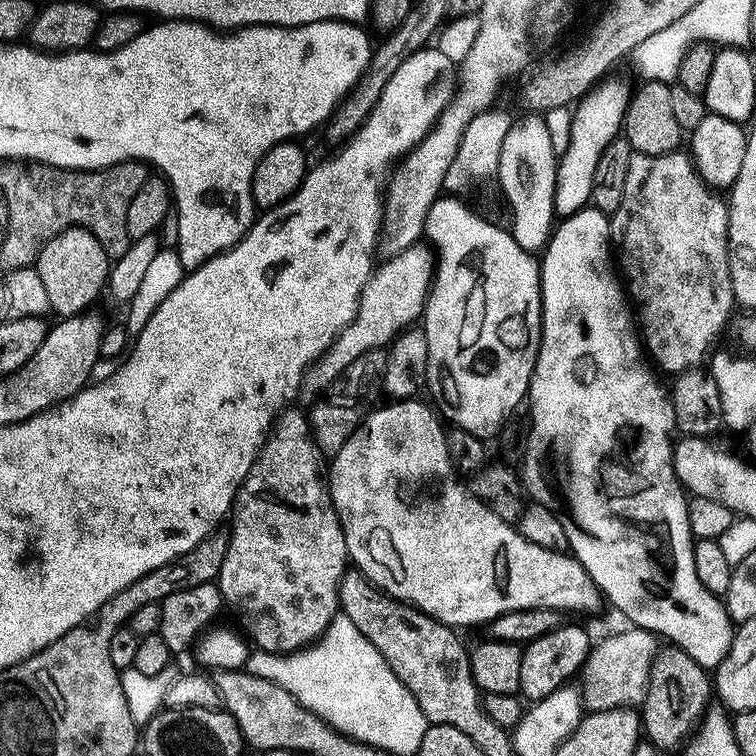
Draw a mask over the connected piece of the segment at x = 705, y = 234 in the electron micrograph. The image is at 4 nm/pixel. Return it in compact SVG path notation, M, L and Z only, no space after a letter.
M687 151L671 152L665 156L633 155L630 175L626 177L626 199L622 202L622 210L610 217L612 243L627 295L638 317L642 343L661 373L687 374L699 369L700 363L713 355L715 344L733 323L732 311L737 311L738 305L731 282L728 211L729 201L713 191Z

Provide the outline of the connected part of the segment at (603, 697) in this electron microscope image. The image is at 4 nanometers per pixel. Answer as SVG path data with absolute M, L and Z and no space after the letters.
M635 626L627 629L629 632L620 632L617 636L608 636L600 645L591 649L587 664L582 669L582 681L584 680L584 688L582 687L582 695L585 705L593 712L605 712L606 710L614 710L615 708L639 709L643 705L644 700L648 697L648 687L650 686L650 674L652 667L656 661L656 657L662 651L662 644L657 637L651 632L642 630Z

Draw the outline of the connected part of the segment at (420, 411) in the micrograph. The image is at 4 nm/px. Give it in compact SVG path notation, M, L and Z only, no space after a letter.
M423 399L402 400L389 403L389 408L380 406L373 411L366 421L366 427L359 434L353 436L351 444L339 453L341 460L340 473L334 476L334 499L336 509L340 511L340 521L346 534L346 546L348 547L349 561L358 571L386 596L400 600L404 604L410 604L420 612L424 612L431 619L445 624L446 627L455 630L462 628L483 629L493 624L498 618L502 618L511 612L525 612L526 610L538 610L539 608L550 608L553 612L567 614L567 612L596 612L602 605L602 597L598 586L586 574L586 570L571 555L562 552L551 552L528 541L523 534L513 525L506 523L489 506L487 500L476 496L456 477L456 464L454 459L454 448L450 443L450 432L444 429L440 416L428 404L423 404Z

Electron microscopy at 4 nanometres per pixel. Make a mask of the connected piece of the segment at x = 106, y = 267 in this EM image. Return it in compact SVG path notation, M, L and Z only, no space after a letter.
M71 228L54 238L40 252L34 267L46 286L52 312L60 318L82 316L101 295L105 295L108 277L112 274L113 261L106 254L102 242L85 228Z

